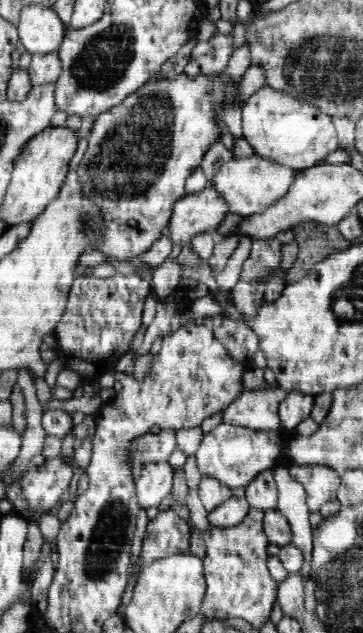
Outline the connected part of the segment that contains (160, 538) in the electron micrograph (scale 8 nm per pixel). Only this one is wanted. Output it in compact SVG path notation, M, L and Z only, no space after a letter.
M161 508L152 521L148 520L142 541L142 553L134 571L150 566L159 558L190 553L191 534L186 520L173 510Z

